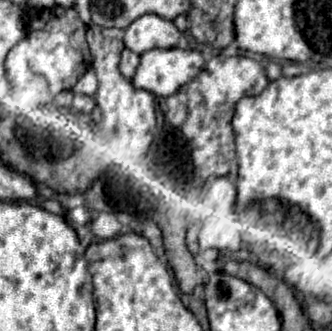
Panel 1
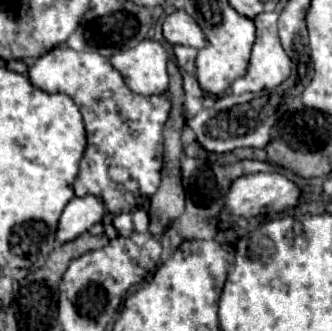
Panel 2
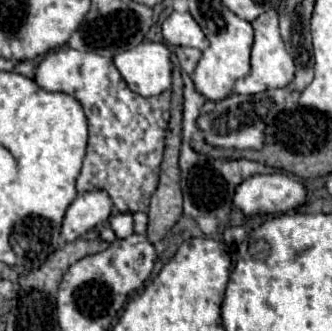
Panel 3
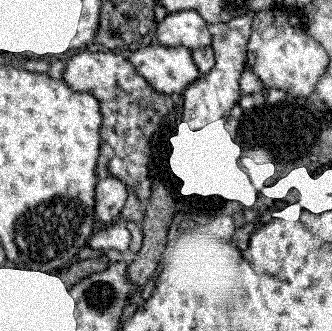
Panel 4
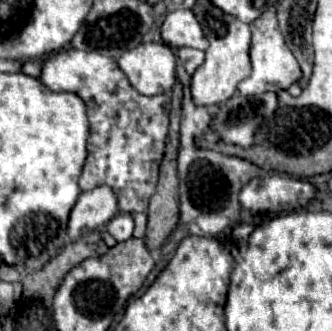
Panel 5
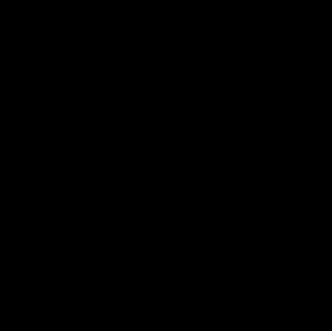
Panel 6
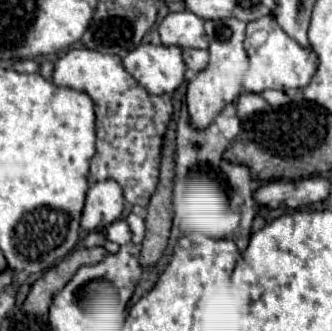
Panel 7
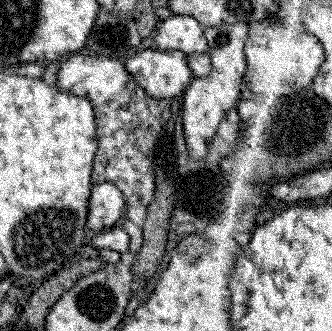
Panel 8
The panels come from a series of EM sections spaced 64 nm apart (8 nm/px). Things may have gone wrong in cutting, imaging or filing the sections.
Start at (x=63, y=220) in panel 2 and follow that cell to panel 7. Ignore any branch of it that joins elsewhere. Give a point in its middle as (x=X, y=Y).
(x=105, y=203)

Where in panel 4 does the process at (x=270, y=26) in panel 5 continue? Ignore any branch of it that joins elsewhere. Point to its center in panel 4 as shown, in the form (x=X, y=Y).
(x=286, y=57)

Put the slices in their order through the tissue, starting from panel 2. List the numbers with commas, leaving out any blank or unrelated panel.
2, 3, 5, 7, 8, 4, 1

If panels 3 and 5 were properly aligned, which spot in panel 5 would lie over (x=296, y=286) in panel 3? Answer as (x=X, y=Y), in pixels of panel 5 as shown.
(x=296, y=286)

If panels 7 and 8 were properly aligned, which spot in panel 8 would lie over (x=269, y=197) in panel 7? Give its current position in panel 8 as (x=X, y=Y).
(x=270, y=192)

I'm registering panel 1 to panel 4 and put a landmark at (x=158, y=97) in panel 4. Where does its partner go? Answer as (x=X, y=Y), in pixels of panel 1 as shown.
(x=178, y=100)

